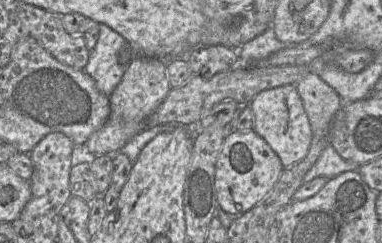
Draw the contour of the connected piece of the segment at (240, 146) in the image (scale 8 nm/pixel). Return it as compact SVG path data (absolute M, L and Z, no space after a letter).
M254 130L227 133L215 171L218 207L232 217L247 213L269 195L283 169L278 155Z

